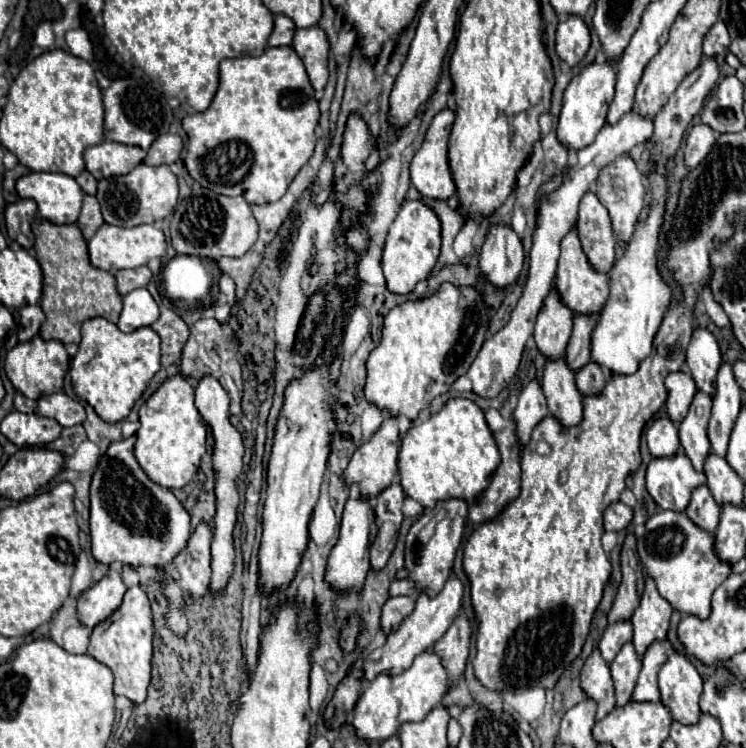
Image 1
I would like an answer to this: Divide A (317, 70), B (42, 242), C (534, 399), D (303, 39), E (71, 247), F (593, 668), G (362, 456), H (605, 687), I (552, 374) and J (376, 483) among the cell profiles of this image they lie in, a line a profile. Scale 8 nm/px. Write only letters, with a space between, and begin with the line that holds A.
A D
B E
C
F H
G J
I

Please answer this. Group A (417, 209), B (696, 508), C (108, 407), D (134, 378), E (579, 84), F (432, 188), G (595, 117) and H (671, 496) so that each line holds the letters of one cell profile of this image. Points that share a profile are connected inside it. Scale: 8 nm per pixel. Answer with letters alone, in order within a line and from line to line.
A
B
C D
E G
F
H

